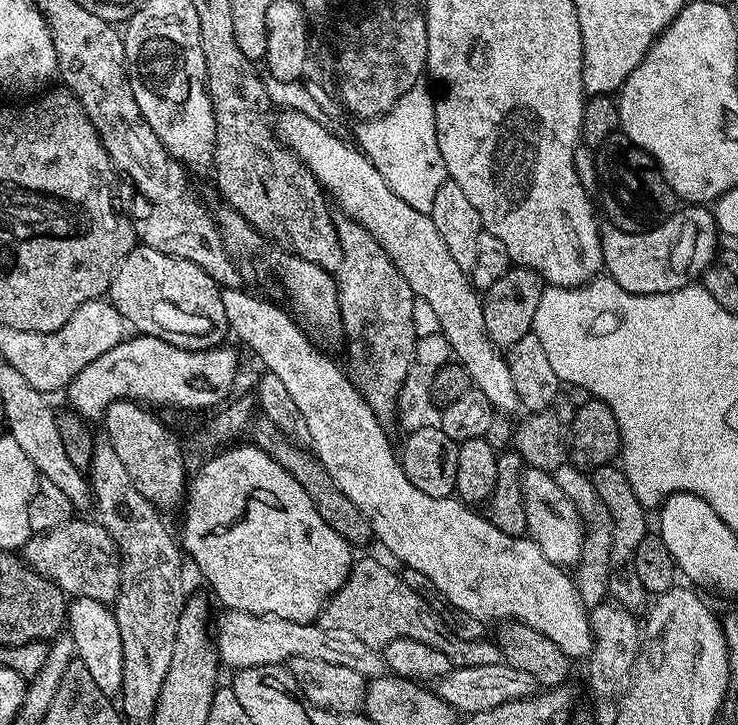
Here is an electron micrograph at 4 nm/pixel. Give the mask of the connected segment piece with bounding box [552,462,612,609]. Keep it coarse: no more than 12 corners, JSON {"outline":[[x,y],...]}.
{"outline":[[569,462],[552,472],[584,522],[574,568],[585,608],[605,603],[612,519],[591,475]]}

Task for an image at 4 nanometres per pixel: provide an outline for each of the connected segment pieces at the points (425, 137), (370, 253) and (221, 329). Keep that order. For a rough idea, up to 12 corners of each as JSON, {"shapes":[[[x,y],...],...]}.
{"shapes":[[[406,90],[355,143],[406,205],[448,179],[433,93]],[[335,217],[346,371],[381,422],[414,362],[410,284],[369,230]],[[137,246],[107,299],[176,350],[229,339],[221,285]]]}

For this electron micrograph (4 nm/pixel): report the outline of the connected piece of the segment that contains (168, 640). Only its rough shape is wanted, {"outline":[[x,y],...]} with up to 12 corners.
{"outline":[[114,446],[86,470],[120,549],[123,707],[156,707],[186,591],[182,548]]}

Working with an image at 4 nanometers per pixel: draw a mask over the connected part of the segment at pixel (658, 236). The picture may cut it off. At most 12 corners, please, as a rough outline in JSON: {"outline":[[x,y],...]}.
{"outline":[[681,207],[629,233],[600,224],[603,269],[628,293],[672,293],[718,251],[714,215]]}

